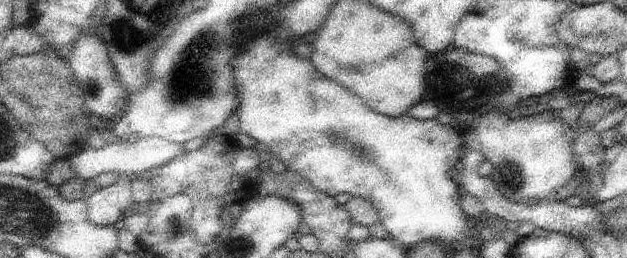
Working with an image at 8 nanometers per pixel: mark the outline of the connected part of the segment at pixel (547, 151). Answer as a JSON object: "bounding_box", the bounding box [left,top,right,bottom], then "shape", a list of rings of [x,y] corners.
{"bounding_box":[471,108,582,201],"shape":[[[499,108],[482,115],[471,126],[474,145],[480,150],[484,158],[491,162],[493,178],[497,189],[511,201],[539,201],[552,200],[557,197],[557,192],[564,188],[573,175],[581,169],[582,160],[573,149],[573,142],[577,137],[577,129],[566,125],[559,113],[554,110],[544,110],[529,116],[522,116],[519,119],[510,119],[508,113],[503,113]]]}

